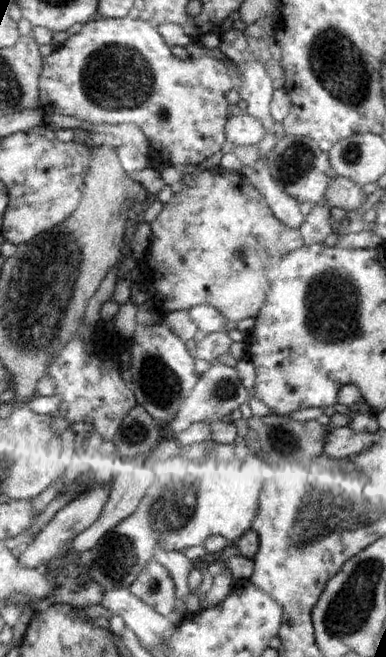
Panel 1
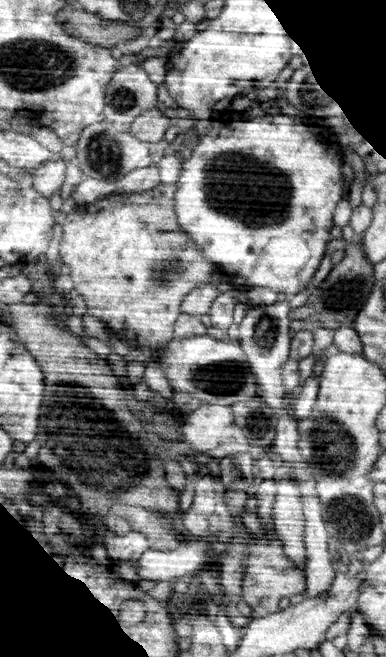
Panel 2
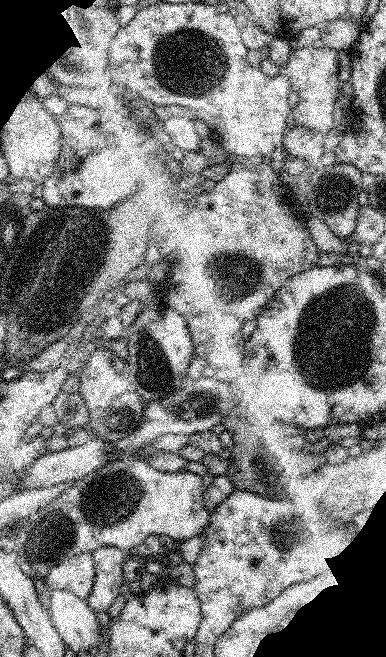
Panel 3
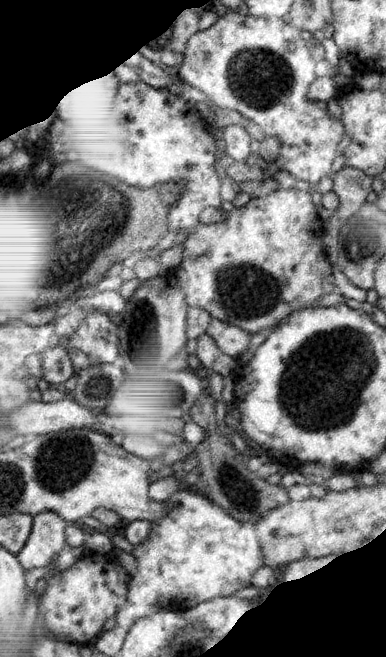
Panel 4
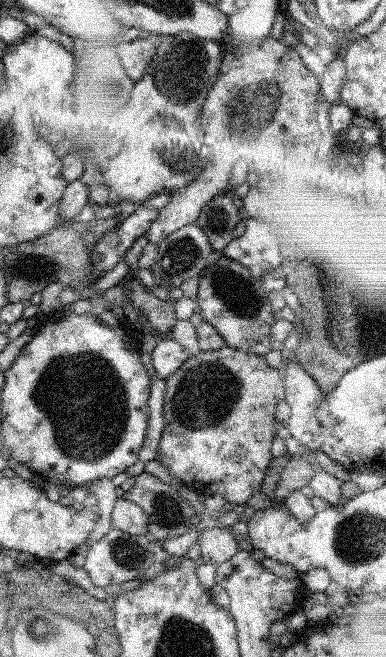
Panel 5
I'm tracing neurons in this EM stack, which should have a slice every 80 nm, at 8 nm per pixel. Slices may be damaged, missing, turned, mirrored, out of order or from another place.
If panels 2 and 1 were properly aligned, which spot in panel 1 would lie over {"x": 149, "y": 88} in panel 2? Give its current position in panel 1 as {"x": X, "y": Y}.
{"x": 372, "y": 170}

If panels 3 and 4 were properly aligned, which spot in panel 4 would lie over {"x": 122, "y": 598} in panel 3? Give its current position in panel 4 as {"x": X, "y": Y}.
{"x": 53, "y": 563}

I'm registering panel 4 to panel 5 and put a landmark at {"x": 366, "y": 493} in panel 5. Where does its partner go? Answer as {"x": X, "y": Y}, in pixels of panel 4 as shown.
{"x": 220, "y": 99}

